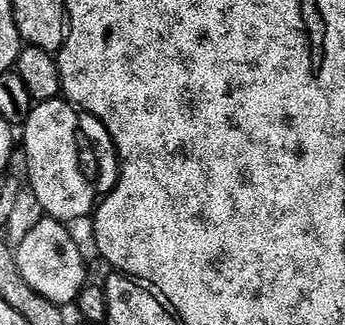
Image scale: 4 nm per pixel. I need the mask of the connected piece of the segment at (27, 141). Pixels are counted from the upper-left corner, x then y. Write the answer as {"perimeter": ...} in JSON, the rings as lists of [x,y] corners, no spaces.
{"perimeter":[[[59,97],[57,99],[49,99],[48,101],[44,101],[43,103],[31,106],[30,108],[30,115],[28,118],[26,118],[26,122],[24,126],[21,128],[20,131],[20,147],[22,150],[22,147],[24,150],[26,150],[26,175],[28,178],[30,178],[30,185],[28,181],[28,187],[34,192],[32,192],[32,198],[37,203],[37,206],[41,208],[43,212],[49,218],[56,219],[59,221],[71,221],[70,219],[82,219],[91,214],[95,210],[96,207],[96,192],[95,192],[95,186],[89,183],[88,177],[84,177],[82,172],[80,172],[79,168],[77,167],[77,156],[74,152],[74,117],[79,112],[75,110],[73,106],[65,98]]]}

